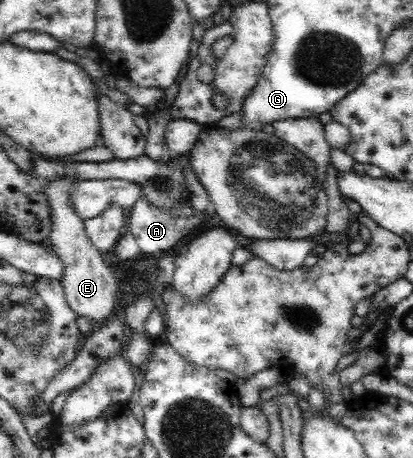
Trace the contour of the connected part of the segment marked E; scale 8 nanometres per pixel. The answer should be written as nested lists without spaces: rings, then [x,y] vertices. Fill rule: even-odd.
[[[56,177],[54,181],[43,182],[42,186],[44,186],[44,192],[46,192],[48,202],[52,206],[52,216],[54,216],[54,219],[52,219],[54,220],[54,228],[48,239],[50,239],[52,251],[58,255],[60,260],[62,260],[62,264],[64,264],[64,277],[62,277],[61,285],[63,286],[69,308],[77,318],[84,317],[84,319],[88,319],[90,325],[95,329],[102,326],[113,313],[114,305],[116,305],[118,284],[116,284],[113,273],[104,264],[100,251],[94,249],[93,244],[86,238],[83,220],[71,210],[69,203],[67,203],[67,191],[71,183],[76,180],[80,179],[75,179],[75,177]]]

